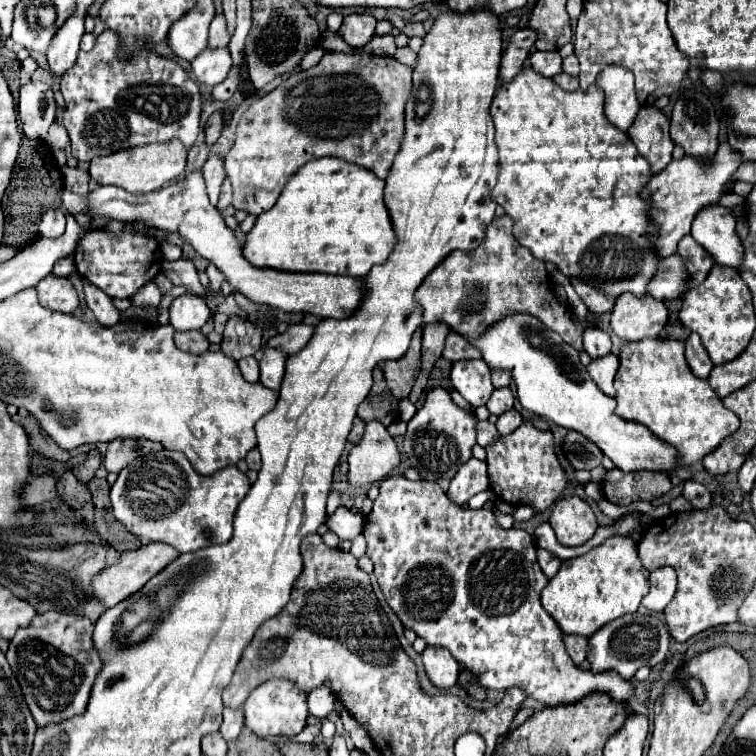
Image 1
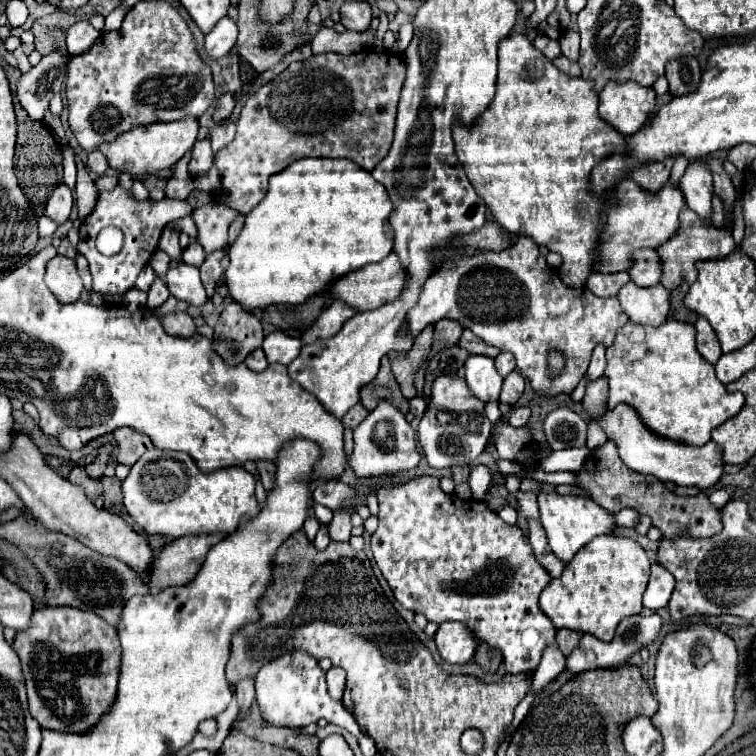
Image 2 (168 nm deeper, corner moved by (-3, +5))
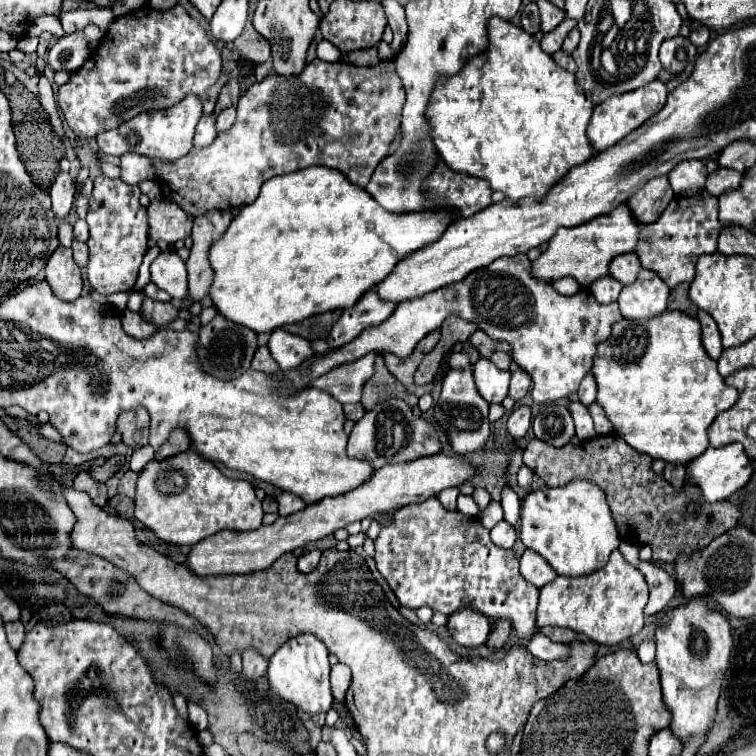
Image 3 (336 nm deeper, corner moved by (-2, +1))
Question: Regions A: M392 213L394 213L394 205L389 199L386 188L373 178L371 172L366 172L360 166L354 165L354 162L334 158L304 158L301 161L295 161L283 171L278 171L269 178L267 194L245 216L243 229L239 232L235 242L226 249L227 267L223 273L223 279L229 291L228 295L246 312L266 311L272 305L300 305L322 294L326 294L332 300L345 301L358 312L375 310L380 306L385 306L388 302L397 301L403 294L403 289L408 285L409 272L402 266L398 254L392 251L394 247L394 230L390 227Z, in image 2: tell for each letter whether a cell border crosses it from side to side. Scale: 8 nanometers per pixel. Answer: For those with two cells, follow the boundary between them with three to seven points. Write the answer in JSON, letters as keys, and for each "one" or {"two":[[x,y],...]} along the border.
{"A":{"two":[[391,250],[379,261],[359,266],[341,276],[331,285],[326,294]]}}

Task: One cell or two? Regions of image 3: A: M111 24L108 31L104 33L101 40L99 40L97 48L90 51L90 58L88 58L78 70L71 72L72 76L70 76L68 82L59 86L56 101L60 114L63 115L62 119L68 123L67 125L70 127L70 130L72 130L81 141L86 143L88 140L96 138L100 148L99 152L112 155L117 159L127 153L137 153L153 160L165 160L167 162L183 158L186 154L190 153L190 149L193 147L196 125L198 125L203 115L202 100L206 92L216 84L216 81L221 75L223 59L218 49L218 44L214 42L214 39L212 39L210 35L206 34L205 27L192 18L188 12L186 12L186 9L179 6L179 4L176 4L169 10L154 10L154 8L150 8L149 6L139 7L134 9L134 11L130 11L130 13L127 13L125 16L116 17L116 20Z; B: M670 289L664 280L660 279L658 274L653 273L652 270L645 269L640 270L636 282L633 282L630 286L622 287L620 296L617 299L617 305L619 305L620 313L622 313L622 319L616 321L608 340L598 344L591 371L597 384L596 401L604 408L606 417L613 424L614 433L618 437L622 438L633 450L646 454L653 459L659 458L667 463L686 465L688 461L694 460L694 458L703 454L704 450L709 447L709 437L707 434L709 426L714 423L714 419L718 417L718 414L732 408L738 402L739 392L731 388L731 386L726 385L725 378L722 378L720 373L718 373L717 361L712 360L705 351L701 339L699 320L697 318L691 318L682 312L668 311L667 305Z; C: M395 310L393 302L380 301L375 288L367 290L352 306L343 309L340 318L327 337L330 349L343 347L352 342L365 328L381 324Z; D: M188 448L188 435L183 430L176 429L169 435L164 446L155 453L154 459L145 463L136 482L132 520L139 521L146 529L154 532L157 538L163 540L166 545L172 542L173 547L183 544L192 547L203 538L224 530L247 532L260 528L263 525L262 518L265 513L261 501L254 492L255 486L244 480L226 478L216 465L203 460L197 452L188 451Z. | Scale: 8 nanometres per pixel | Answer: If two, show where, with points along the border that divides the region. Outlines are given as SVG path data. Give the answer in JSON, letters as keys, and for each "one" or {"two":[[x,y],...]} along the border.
{"A":{"two":[[202,99],[189,94],[165,109],[138,113],[96,138]]},"B":{"two":[[667,309],[646,320],[633,321],[622,317]]},"C":"one","D":{"two":[[187,451],[175,453],[161,460],[154,460]]}}

